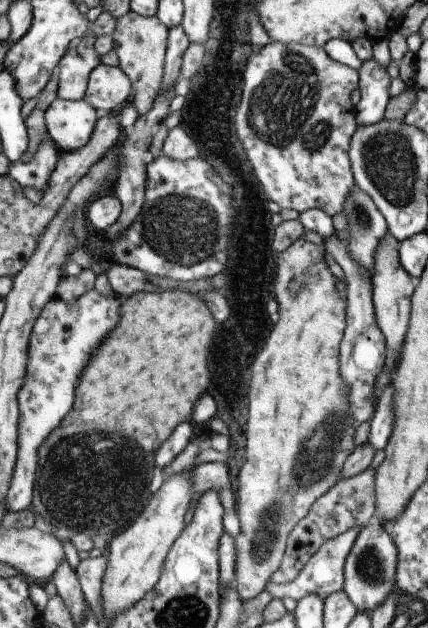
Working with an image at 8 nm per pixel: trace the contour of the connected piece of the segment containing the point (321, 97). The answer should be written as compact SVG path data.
M270 41L260 52L250 54L241 75L234 130L250 164L252 177L260 183L266 200L298 214L318 208L332 218L342 210L342 202L354 186L348 144L356 129L350 92L357 88L357 72L329 58L322 47Z

